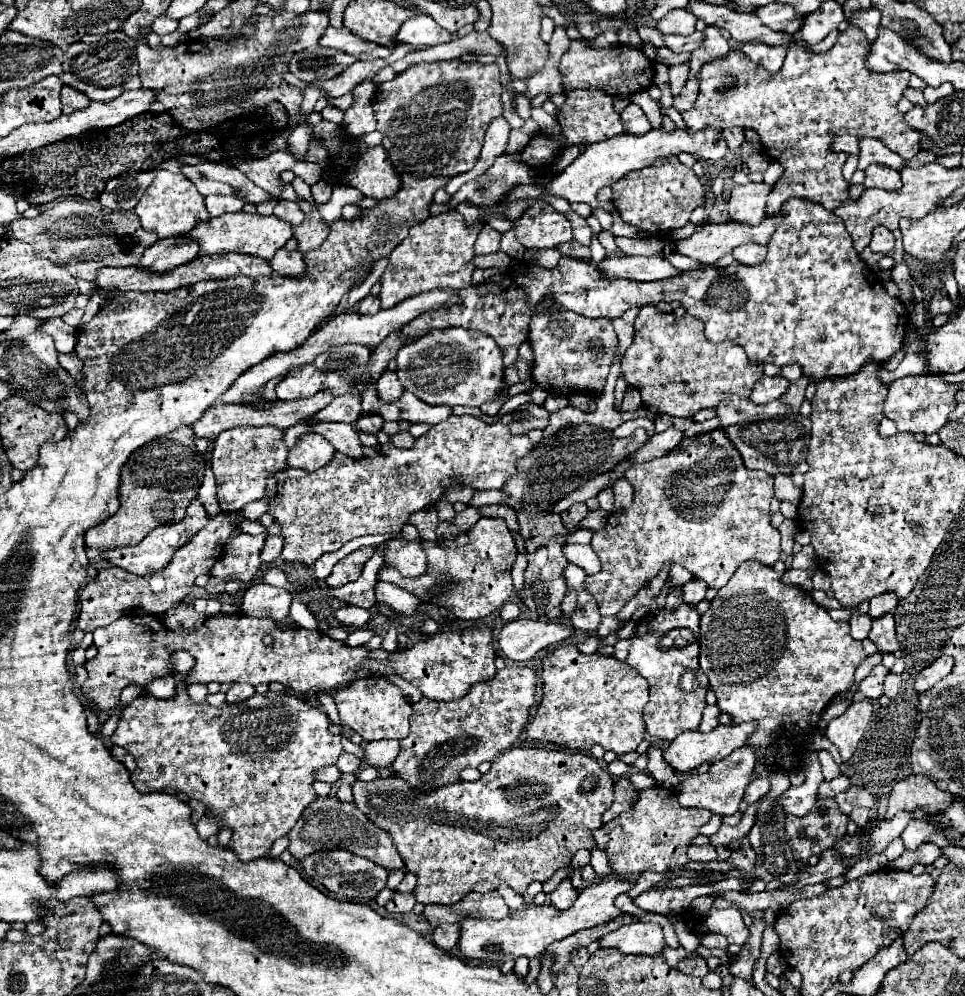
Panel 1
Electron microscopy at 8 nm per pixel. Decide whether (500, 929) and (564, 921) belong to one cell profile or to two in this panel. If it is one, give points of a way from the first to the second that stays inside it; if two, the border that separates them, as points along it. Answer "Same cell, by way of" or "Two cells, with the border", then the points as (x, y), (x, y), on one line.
Same cell, by way of (531, 926)

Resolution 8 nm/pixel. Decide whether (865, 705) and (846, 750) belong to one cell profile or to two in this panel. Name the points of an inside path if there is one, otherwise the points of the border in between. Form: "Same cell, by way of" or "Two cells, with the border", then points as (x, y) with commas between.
Same cell, by way of (851, 727)

